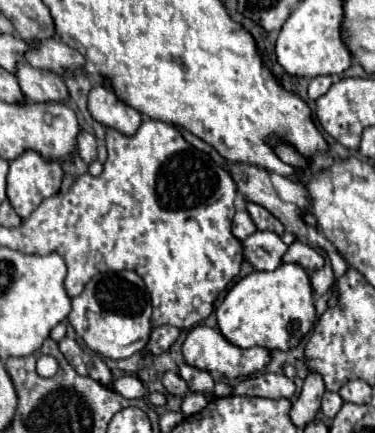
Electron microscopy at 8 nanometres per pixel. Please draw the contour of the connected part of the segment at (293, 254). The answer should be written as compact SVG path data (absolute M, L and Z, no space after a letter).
M295 240L289 250L285 252L283 256L283 262L295 262L295 264L301 264L305 270L317 270L317 268L323 268L325 264L325 258L313 250L311 246Z

